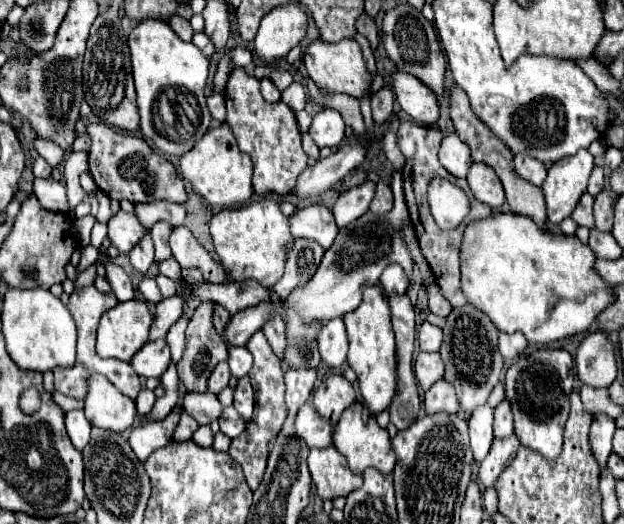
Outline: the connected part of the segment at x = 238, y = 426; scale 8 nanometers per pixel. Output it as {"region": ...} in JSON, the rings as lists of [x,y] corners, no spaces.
{"region":[[[226,407],[226,409],[222,411],[218,423],[220,423],[220,431],[222,431],[224,435],[228,435],[230,439],[238,437],[238,435],[244,431],[244,427],[246,427],[246,421],[236,413],[234,407]]]}

